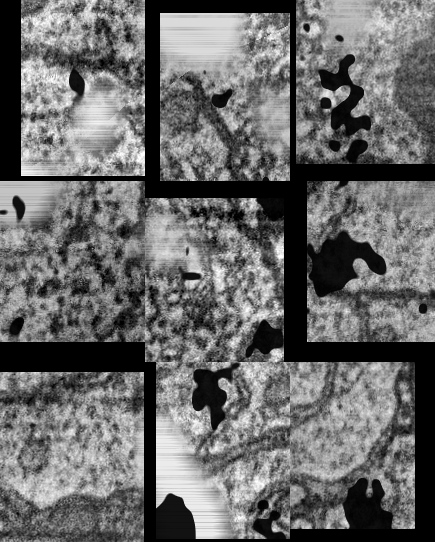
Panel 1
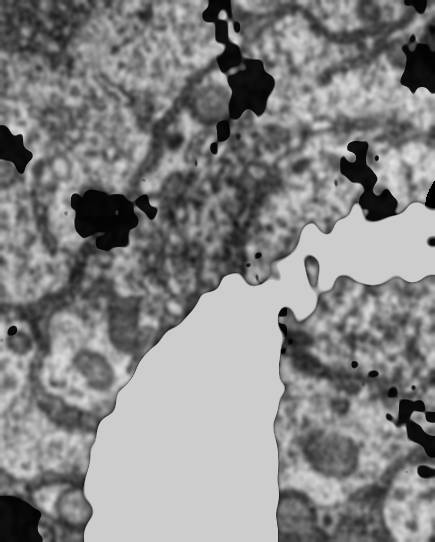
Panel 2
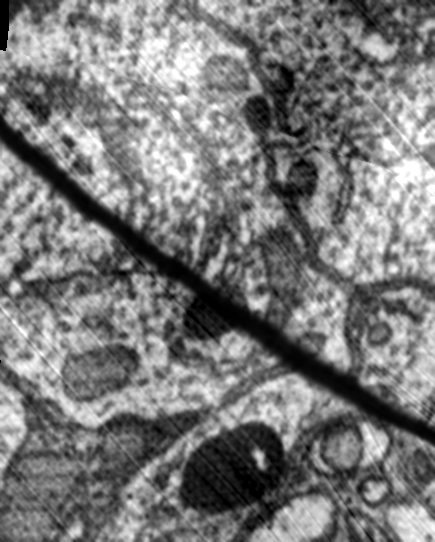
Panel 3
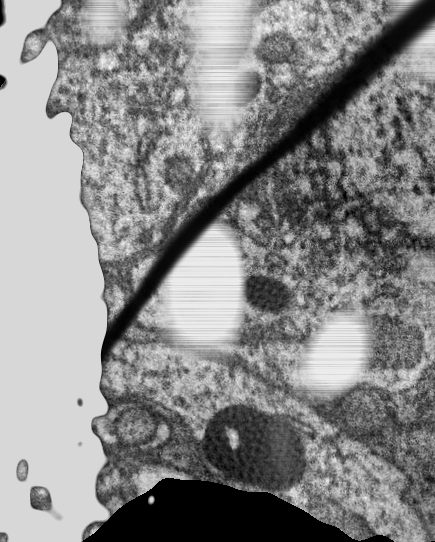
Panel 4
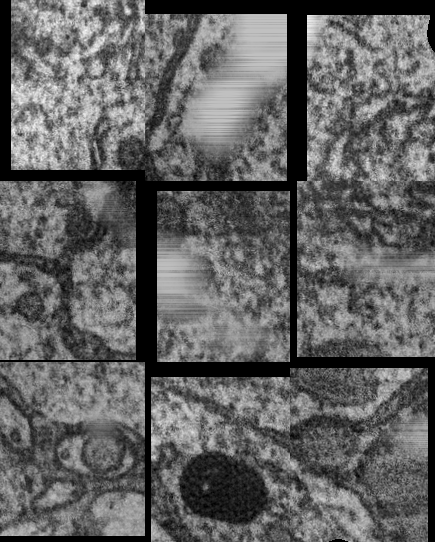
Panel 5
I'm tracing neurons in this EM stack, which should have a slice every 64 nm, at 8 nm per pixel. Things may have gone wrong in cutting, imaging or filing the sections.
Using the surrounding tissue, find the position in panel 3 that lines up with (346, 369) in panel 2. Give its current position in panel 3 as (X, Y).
(84, 286)

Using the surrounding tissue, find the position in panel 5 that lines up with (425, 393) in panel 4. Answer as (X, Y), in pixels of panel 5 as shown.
(382, 429)

